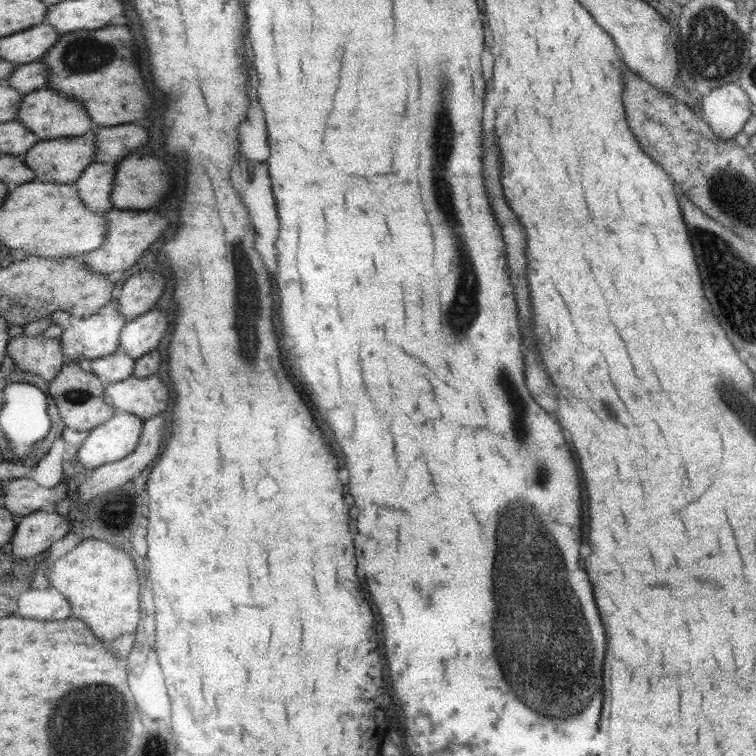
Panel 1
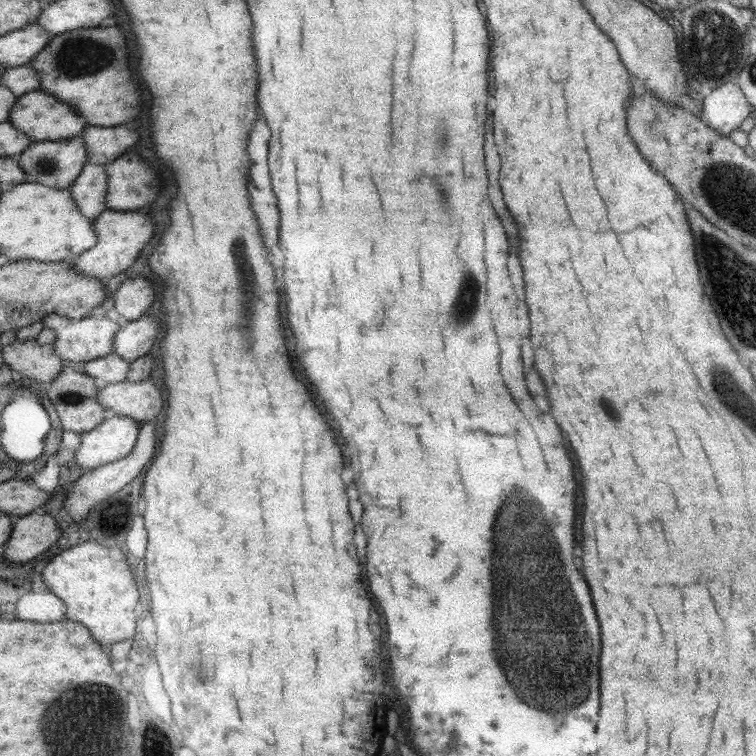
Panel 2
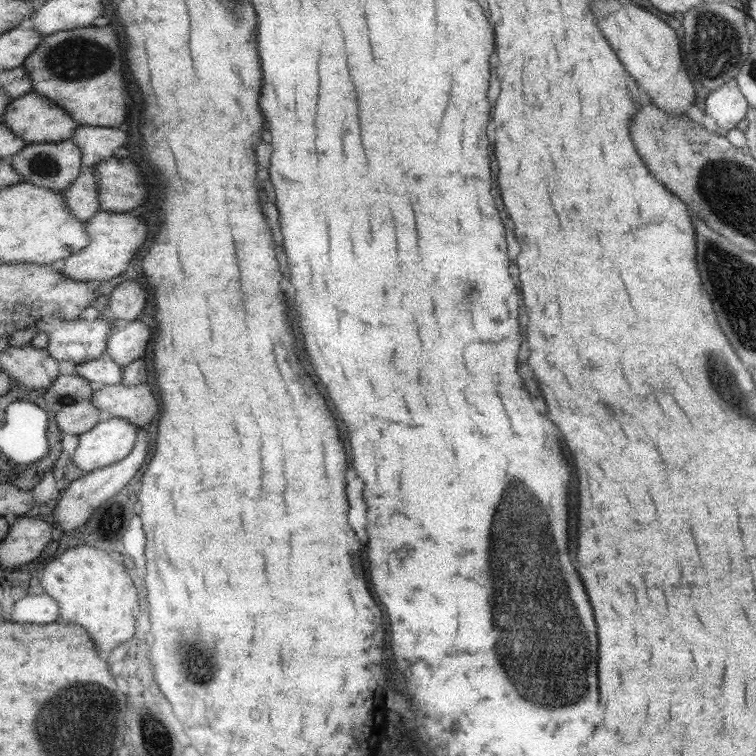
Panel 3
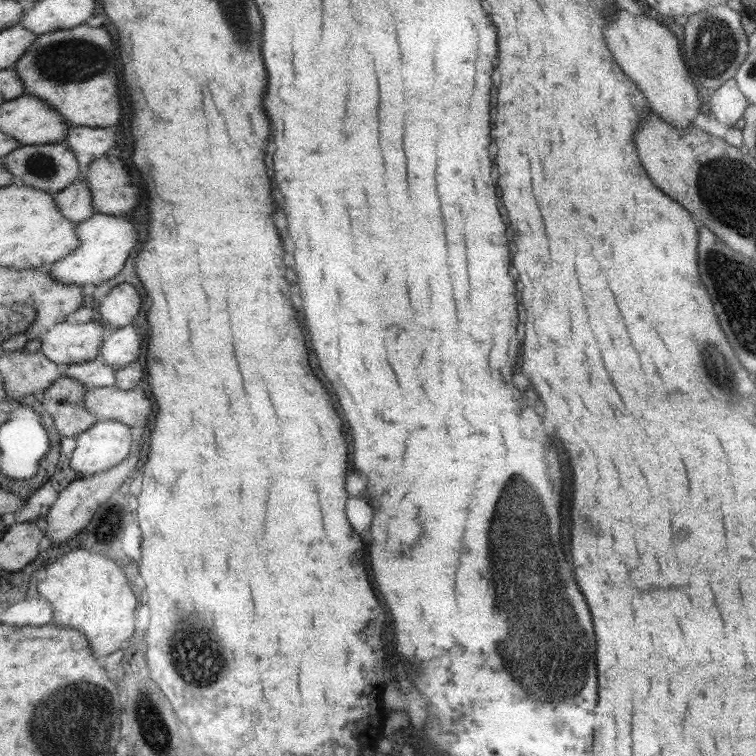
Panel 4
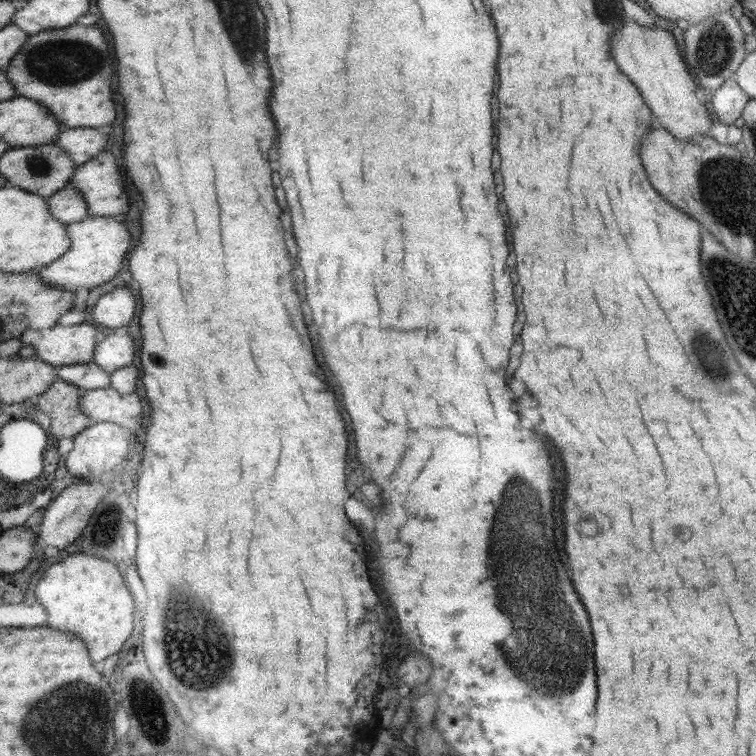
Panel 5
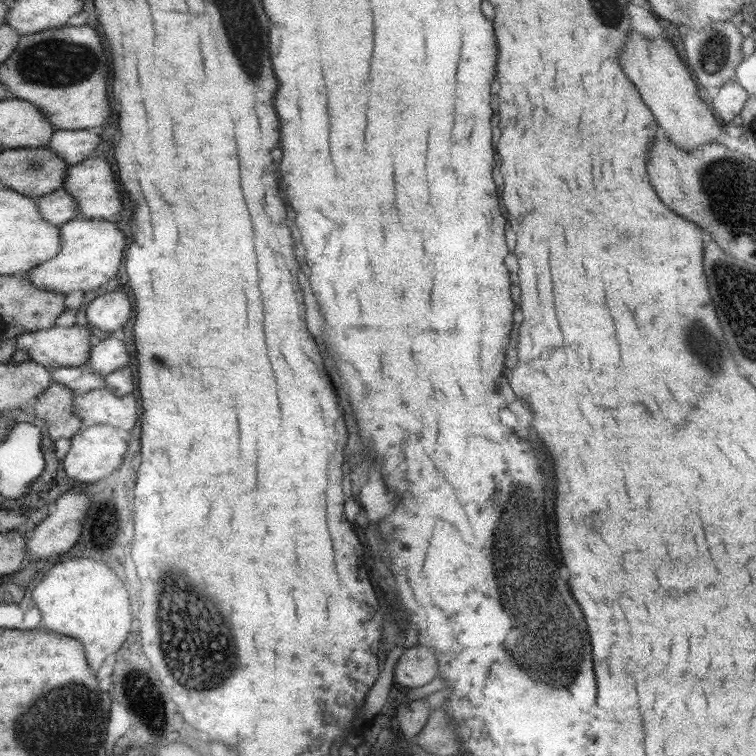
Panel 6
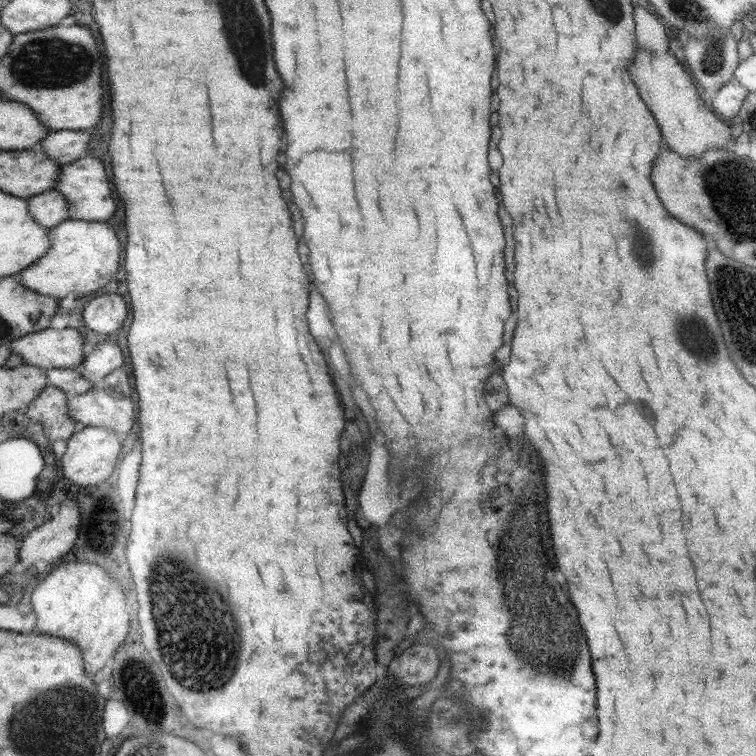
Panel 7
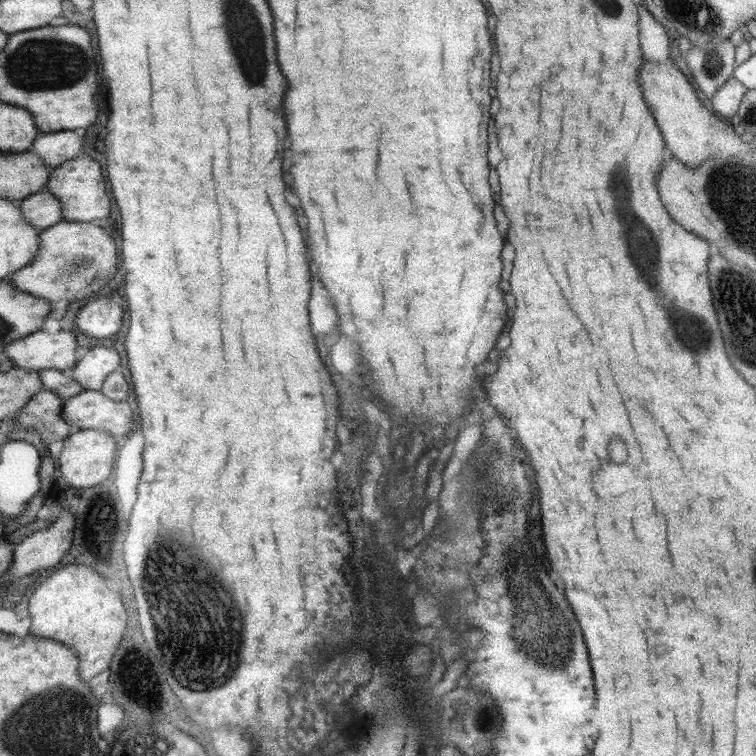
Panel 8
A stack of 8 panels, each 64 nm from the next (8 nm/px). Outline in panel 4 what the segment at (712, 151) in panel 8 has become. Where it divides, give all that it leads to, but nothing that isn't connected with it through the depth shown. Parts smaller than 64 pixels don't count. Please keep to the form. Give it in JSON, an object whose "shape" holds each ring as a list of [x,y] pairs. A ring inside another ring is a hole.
{"shape":[[[618,5],[614,16],[614,22],[604,27],[606,42],[626,76],[630,76],[646,94],[650,102],[649,109],[678,129],[696,126],[697,119],[704,118],[702,102],[698,100],[701,88],[680,54],[680,42],[674,30],[666,28],[664,22],[660,24],[659,19],[655,20],[646,14],[640,17],[632,15]]]}

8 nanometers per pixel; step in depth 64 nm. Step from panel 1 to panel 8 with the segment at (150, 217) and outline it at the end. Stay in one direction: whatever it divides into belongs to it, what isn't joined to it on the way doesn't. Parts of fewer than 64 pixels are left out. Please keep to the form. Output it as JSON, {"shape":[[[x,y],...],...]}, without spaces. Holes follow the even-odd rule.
{"shape":[[[58,221],[40,231],[38,234],[38,252],[34,254],[34,258],[26,266],[22,266],[12,273],[8,279],[14,283],[14,287],[18,287],[18,290],[26,291],[32,296],[49,302],[66,299],[71,303],[102,290],[112,280],[112,276],[117,274],[116,270],[118,270],[118,248],[116,248],[114,240],[110,238],[110,234],[102,228],[102,222]]]}

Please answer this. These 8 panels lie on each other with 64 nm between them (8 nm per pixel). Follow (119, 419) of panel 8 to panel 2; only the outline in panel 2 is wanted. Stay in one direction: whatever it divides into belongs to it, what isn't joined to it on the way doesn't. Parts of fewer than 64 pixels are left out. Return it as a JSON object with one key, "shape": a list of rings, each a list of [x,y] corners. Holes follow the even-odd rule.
{"shape":[[[151,378],[140,382],[126,380],[104,384],[96,399],[105,409],[114,410],[116,415],[130,416],[130,418],[142,424],[156,420],[156,416],[160,414],[160,410],[164,406],[164,394]]]}

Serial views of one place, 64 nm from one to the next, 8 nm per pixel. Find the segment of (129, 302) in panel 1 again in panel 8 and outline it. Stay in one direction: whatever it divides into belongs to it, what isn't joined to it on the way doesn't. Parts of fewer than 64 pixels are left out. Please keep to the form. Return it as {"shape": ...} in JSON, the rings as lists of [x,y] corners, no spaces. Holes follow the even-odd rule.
{"shape":[[[100,297],[82,308],[78,312],[75,322],[85,336],[100,339],[110,338],[112,334],[116,334],[122,328],[123,316],[124,310],[116,297]]]}

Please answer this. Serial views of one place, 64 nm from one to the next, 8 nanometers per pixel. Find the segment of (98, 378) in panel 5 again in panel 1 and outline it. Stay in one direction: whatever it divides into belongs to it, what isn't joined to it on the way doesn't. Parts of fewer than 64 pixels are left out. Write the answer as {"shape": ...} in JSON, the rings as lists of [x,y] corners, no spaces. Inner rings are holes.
{"shape":[[[117,350],[114,354],[92,360],[92,373],[98,375],[105,383],[120,382],[134,372],[136,362],[126,351]]]}

